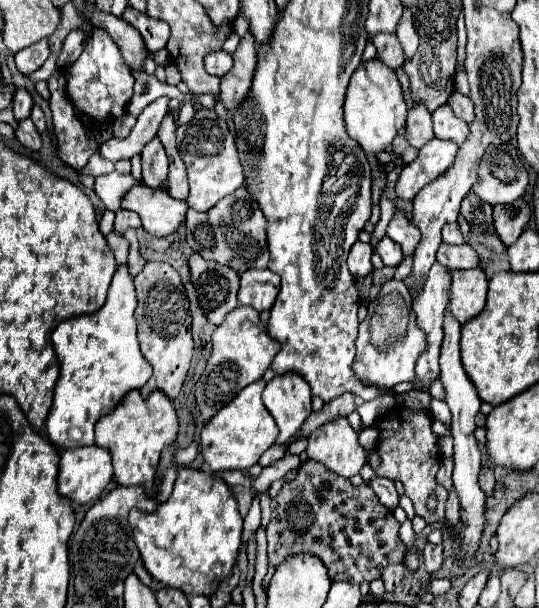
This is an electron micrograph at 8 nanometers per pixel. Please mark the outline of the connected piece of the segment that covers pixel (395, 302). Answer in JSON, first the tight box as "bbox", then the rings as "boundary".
{"bbox":[352,278,426,388],"boundary":[[[390,278],[382,284],[378,296],[368,304],[368,316],[360,322],[360,332],[354,344],[356,362],[352,364],[352,370],[358,378],[366,378],[372,386],[386,388],[394,388],[398,382],[417,383],[414,366],[426,348],[426,338],[412,314],[412,298],[404,280]]]}

